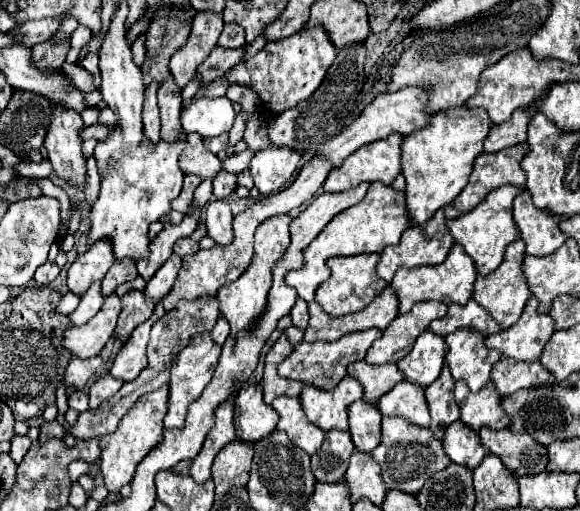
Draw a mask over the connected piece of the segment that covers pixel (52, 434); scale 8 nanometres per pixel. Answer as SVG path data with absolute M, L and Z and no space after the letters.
M51 421L51 423L43 423L39 427L39 445L43 445L45 441L49 439L61 439L65 435L65 429L57 423L57 421Z

